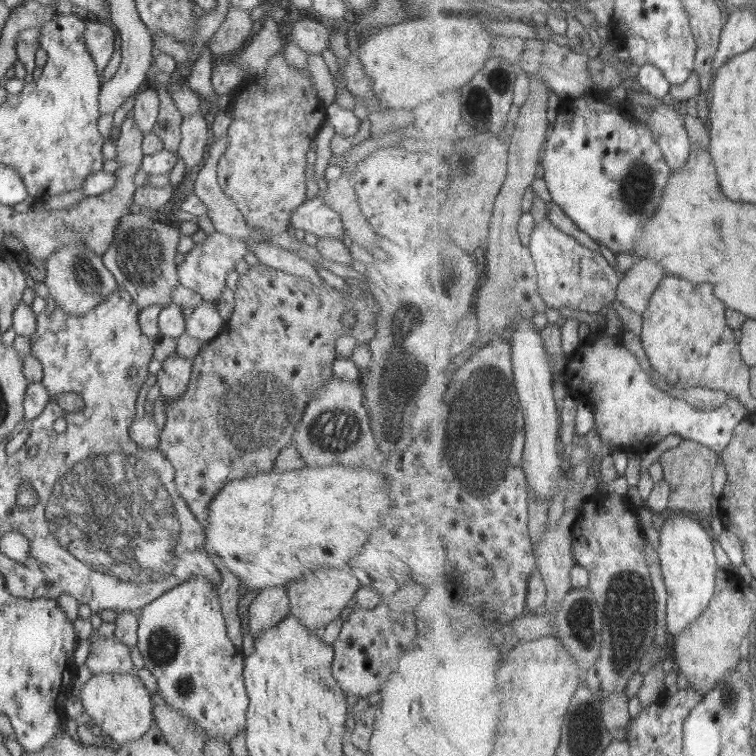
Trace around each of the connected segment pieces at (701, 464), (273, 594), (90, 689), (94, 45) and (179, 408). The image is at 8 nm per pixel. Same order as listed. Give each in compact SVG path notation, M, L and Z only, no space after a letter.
M685 440L679 447L662 454L660 461L666 469L666 480L672 483L671 509L674 513L697 516L700 513L715 516L718 504L714 500L714 470L718 466L720 453L696 440Z
M285 586L259 590L248 608L249 630L257 638L258 632L272 628L289 613L289 598Z
M100 673L98 675L92 675L92 677L82 685L80 700L82 701L84 712L91 716L92 720L94 720L94 724L101 729L101 732L105 736L109 736L112 741L114 740L119 745L129 743L144 736L154 723L151 696L143 681L140 680L136 673Z
M92 17L86 20L86 32L84 45L92 59L96 61L96 73L102 76L102 71L106 69L109 60L114 52L115 31L112 26L106 26L106 22Z
M261 262L242 274L242 290L236 290L235 295L234 312L223 331L206 343L192 361L192 376L184 395L172 405L165 404L166 425L160 431L156 447L175 468L175 486L179 496L202 526L208 525L207 509L220 487L230 479L244 479L274 470L280 450L294 444L293 434L300 424L305 405L313 392L327 384L333 375L332 364L338 358L336 340L348 332L342 324L342 312L346 306L358 306L356 318L362 316L362 326L354 326L354 330L350 330L357 344L374 338L380 314L380 306L371 293L364 295L352 285L337 290L325 282L316 288L306 279Z

